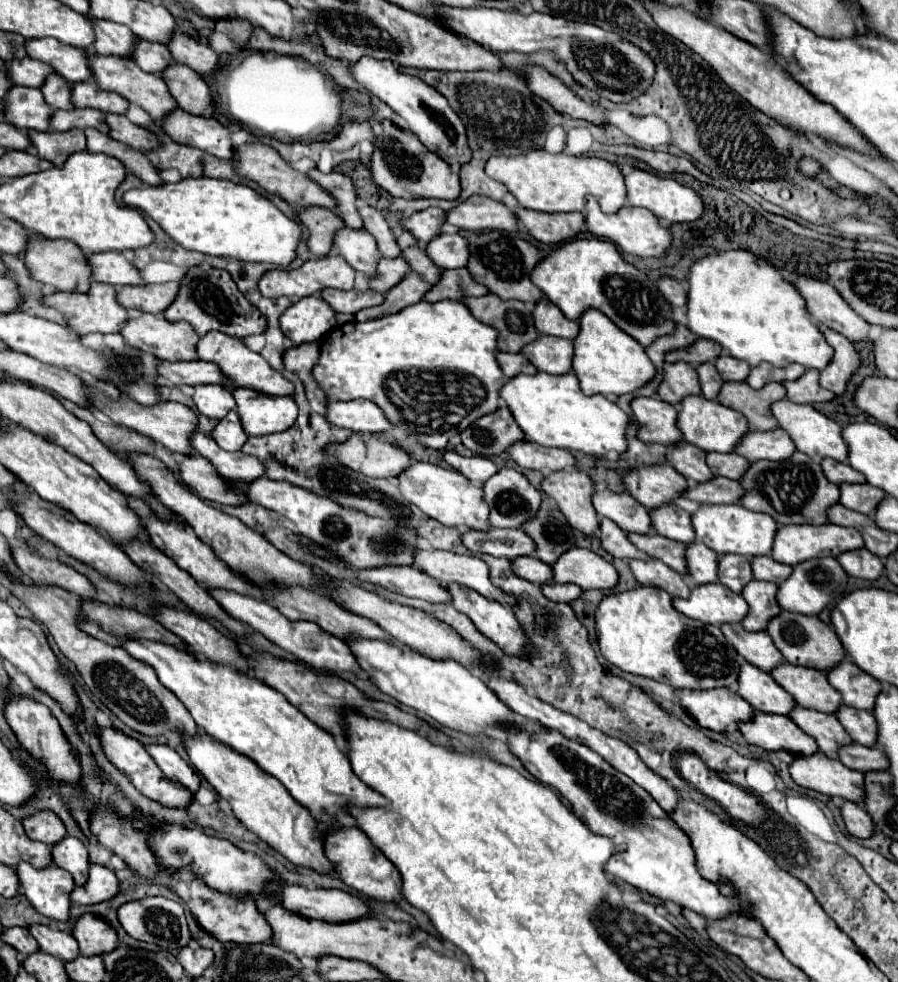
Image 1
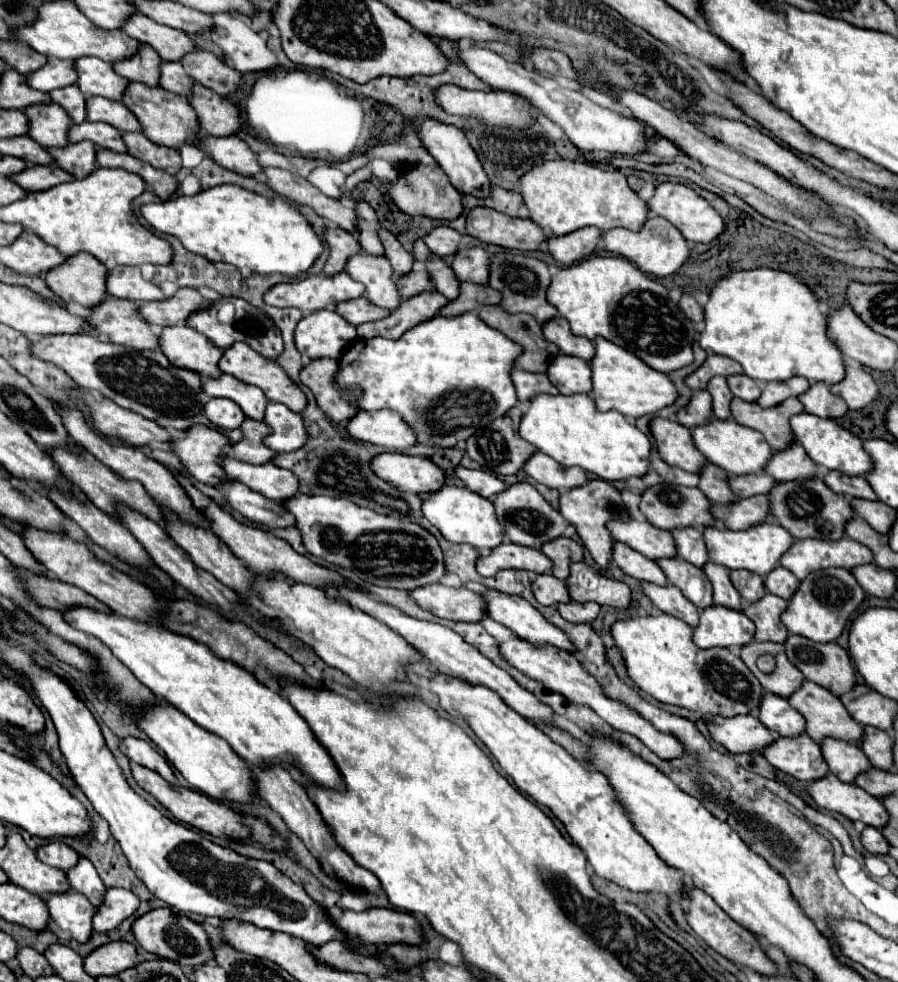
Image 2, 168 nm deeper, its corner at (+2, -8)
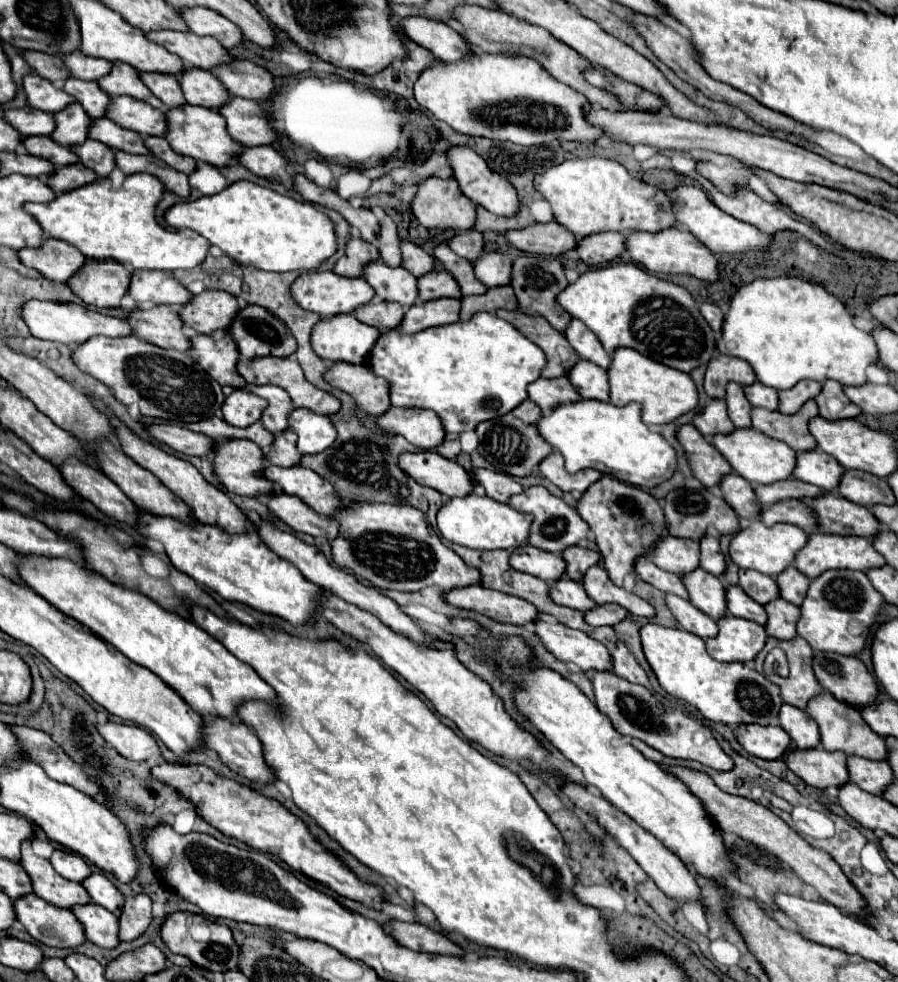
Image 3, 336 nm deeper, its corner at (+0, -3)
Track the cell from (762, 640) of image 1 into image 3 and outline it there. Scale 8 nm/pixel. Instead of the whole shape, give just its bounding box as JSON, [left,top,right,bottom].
[755,637,825,709]

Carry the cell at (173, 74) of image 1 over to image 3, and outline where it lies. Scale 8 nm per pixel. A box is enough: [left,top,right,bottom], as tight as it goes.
[219,97,279,145]

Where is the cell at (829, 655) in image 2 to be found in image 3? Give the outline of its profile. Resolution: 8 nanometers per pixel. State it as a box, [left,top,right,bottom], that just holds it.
[813,653,879,707]

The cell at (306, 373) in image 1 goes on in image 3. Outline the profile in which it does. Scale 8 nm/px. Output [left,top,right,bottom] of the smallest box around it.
[327,363,391,415]

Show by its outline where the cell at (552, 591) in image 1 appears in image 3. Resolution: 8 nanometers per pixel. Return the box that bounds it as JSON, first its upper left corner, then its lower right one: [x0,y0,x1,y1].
[585,605,629,627]

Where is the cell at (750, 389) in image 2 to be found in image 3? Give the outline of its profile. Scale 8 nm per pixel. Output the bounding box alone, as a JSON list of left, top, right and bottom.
[743,383,779,411]

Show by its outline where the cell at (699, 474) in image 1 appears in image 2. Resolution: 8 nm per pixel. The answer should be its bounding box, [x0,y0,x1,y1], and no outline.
[699,462,735,502]

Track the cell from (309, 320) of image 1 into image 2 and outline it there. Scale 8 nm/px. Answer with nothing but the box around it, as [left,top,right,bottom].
[293,310,357,360]

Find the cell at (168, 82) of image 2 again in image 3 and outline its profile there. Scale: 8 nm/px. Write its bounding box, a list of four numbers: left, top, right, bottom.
[179,69,231,111]

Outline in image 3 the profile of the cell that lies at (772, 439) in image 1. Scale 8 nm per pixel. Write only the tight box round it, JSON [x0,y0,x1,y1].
[793,451,845,491]

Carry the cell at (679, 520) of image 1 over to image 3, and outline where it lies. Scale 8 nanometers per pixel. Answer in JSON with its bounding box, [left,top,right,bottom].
[701,535,727,577]

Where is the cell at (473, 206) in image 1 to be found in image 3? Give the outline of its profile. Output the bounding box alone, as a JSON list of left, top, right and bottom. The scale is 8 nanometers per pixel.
[505,221,577,255]

